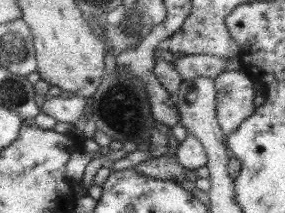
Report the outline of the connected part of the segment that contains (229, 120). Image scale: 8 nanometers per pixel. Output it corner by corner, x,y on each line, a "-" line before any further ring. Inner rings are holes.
243,69
221,72
214,78
217,120
228,137
255,112
254,79

